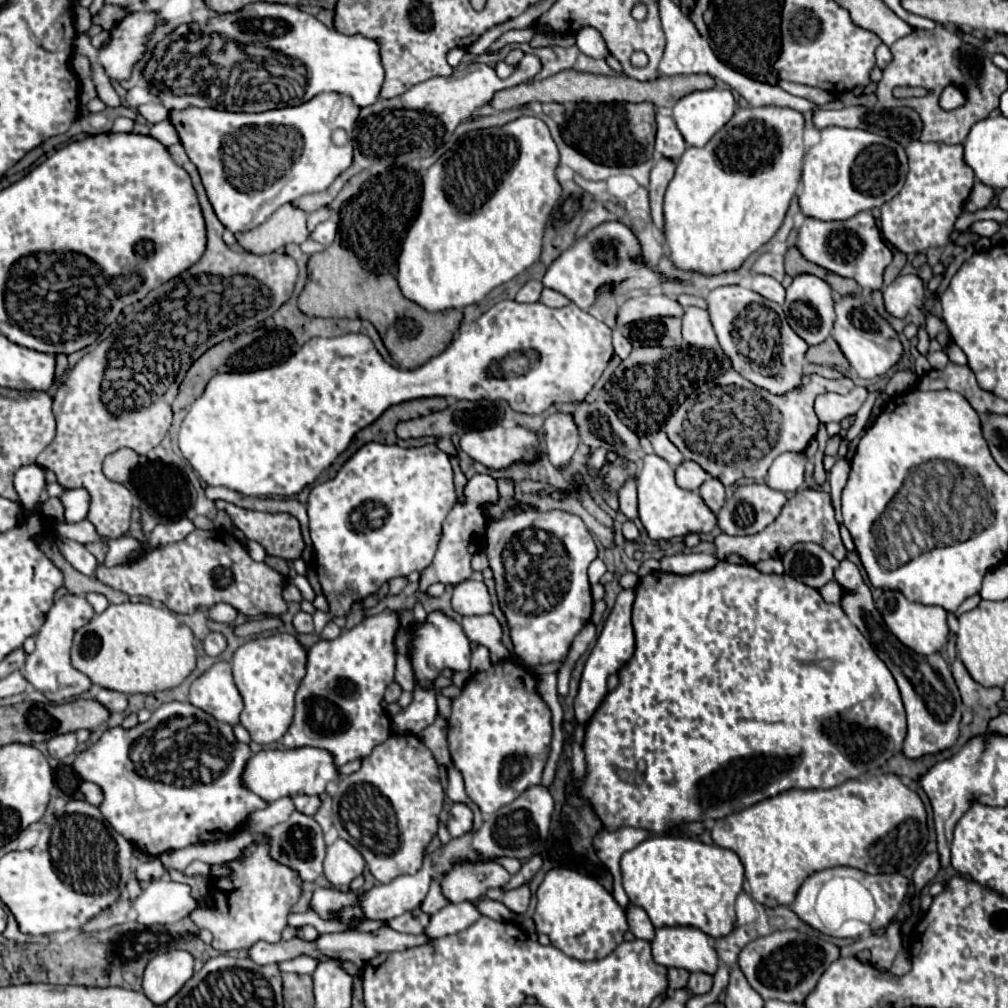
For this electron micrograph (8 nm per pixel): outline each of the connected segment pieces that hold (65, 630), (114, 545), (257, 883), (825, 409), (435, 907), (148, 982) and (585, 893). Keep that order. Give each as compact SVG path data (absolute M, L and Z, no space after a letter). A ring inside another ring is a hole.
M67 593L65 597L61 597L59 601L53 603L53 607L49 609L47 613L47 619L45 619L45 625L39 629L39 633L35 635L35 651L31 655L27 655L27 661L25 661L25 679L37 689L41 691L49 701L53 703L61 703L69 697L77 697L85 691L89 691L89 687L93 685L91 679L87 675L83 675L81 671L77 671L73 665L71 665L71 659L69 659L69 651L71 651L71 641L73 641L73 635L79 627L83 627L91 617L95 615L93 607L87 603L85 597L77 597L77 595L71 595Z
M131 535L113 539L113 541L109 541L109 551L107 551L107 555L105 555L105 565L107 565L107 567L119 565L119 563L123 563L133 551L139 551L139 549L141 549L141 541L137 541L137 539L131 537Z
M253 845L245 851L243 863L227 863L233 869L233 875L223 879L211 879L211 909L193 911L191 919L201 927L213 933L213 947L221 953L249 949L257 941L279 943L281 931L287 925L287 915L291 905L301 895L301 877L281 863L269 859L269 845Z
M853 387L853 391L847 395L829 392L817 397L815 411L821 423L831 423L831 421L841 423L845 417L855 415L865 399L867 399L865 387Z
M433 881L433 887L429 889L429 895L427 895L425 901L421 903L421 909L423 909L425 913L433 915L433 913L437 913L439 909L443 909L447 903L449 903L449 901L447 901L447 897L443 895L441 885L439 885L437 881Z
M167 951L149 961L143 975L143 993L155 1005L165 1005L191 977L193 955L187 951Z
M551 869L537 889L537 909L533 913L537 933L545 933L551 945L579 961L607 957L629 929L625 911L595 879L571 869Z

